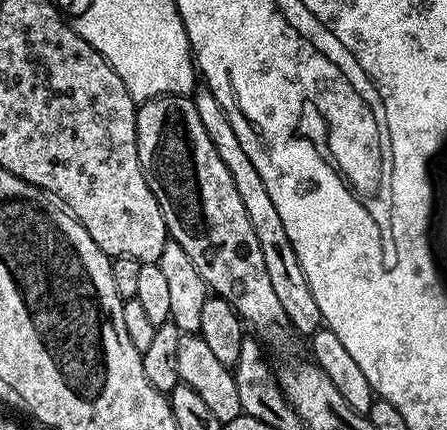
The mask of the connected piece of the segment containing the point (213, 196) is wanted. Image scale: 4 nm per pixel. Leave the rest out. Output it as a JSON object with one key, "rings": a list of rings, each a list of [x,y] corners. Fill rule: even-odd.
{"rings":[[[169,94],[143,101],[136,110],[136,141],[138,162],[142,166],[154,198],[158,198],[158,206],[168,227],[171,243],[186,250],[198,274],[202,274],[204,283],[215,295],[230,302],[230,306],[239,314],[245,325],[253,324],[256,327],[255,335],[265,345],[286,343],[292,332],[292,324],[286,318],[286,310],[282,310],[274,294],[274,285],[266,271],[258,234],[254,234],[254,226],[250,226],[246,206],[242,206],[242,198],[238,198],[238,186],[234,186],[234,178],[230,178],[226,162],[218,158],[218,150],[214,142],[210,142],[210,134],[206,134],[202,118],[198,118],[195,99],[191,95]]]}

